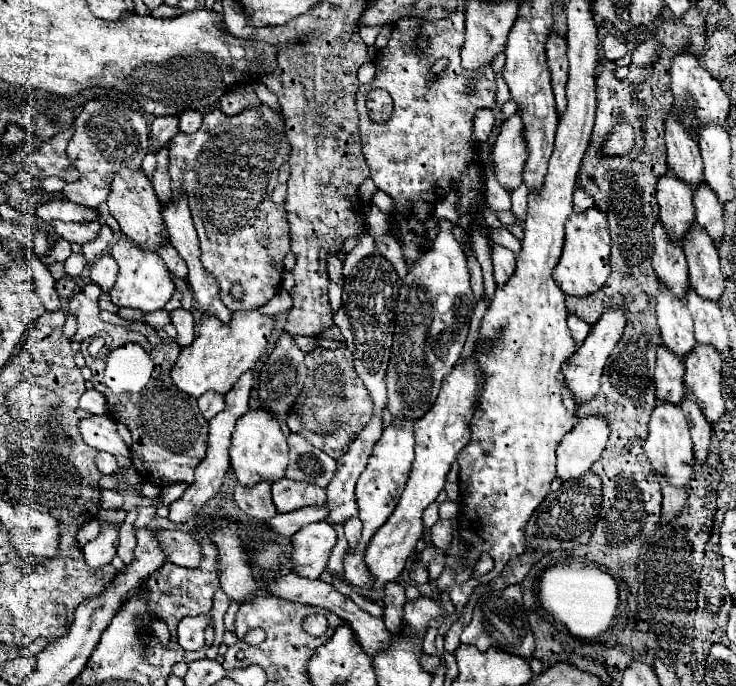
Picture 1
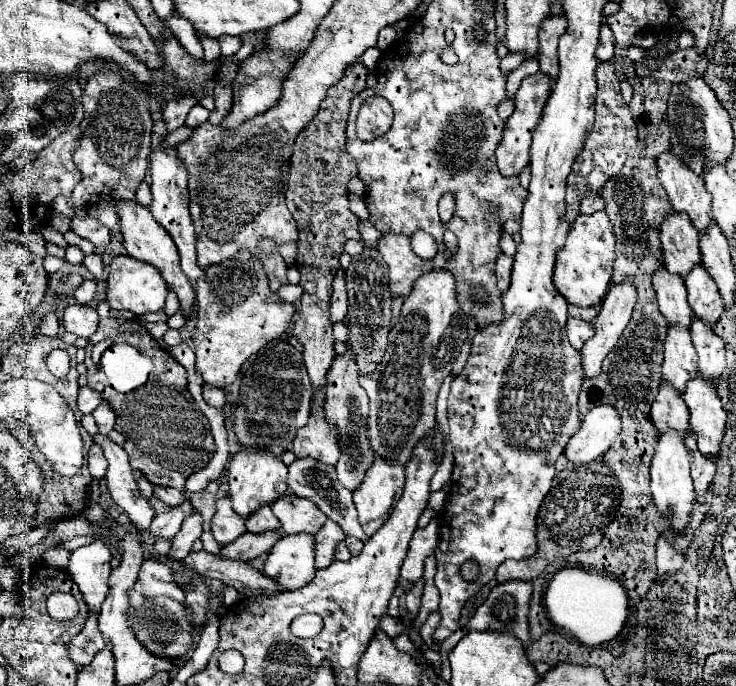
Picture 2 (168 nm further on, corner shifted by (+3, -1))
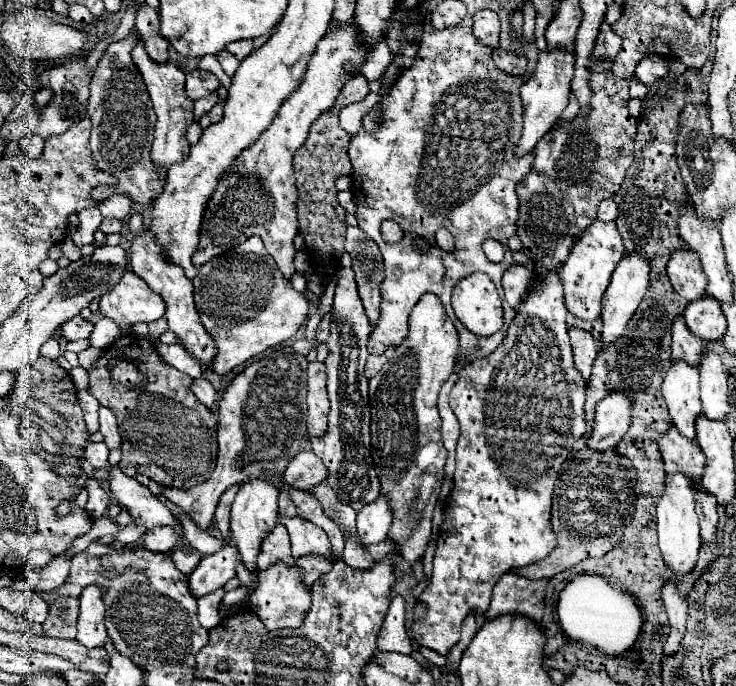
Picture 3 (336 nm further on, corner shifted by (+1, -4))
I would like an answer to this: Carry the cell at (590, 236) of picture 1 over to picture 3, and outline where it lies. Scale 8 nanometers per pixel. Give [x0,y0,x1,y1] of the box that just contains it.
[558,220,624,320]

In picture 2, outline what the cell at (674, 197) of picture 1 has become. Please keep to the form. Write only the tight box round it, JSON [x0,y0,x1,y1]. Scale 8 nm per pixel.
[660,213,702,277]

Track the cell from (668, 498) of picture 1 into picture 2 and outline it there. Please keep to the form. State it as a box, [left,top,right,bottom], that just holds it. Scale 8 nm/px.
[658,537,684,577]

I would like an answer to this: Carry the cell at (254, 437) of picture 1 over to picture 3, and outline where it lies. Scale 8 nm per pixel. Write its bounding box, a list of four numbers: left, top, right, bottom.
[230,478,278,570]

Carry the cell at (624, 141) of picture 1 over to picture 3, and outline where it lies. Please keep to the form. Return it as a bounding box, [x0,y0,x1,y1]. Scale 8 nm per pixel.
[516,70,636,270]

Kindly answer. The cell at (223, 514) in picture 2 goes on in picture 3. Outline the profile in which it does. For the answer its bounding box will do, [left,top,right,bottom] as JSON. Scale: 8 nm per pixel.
[214,484,238,540]

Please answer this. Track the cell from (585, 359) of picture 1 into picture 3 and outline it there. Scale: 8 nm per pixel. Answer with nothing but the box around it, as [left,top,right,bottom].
[600,254,650,348]

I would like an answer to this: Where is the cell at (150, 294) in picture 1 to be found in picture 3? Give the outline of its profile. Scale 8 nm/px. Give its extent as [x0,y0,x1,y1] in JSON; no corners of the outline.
[100,270,166,332]

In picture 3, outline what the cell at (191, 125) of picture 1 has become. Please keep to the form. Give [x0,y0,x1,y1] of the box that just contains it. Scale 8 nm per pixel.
[194,92,218,122]

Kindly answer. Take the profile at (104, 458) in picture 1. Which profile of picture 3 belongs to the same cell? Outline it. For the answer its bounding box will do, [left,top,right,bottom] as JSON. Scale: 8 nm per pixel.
[84,442,108,470]

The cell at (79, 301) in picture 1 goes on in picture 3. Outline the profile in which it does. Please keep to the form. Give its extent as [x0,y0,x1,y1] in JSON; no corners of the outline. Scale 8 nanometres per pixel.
[62,316,94,340]

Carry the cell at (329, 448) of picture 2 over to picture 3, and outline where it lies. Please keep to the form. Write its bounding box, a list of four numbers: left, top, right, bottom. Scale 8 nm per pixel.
[284,442,328,490]

